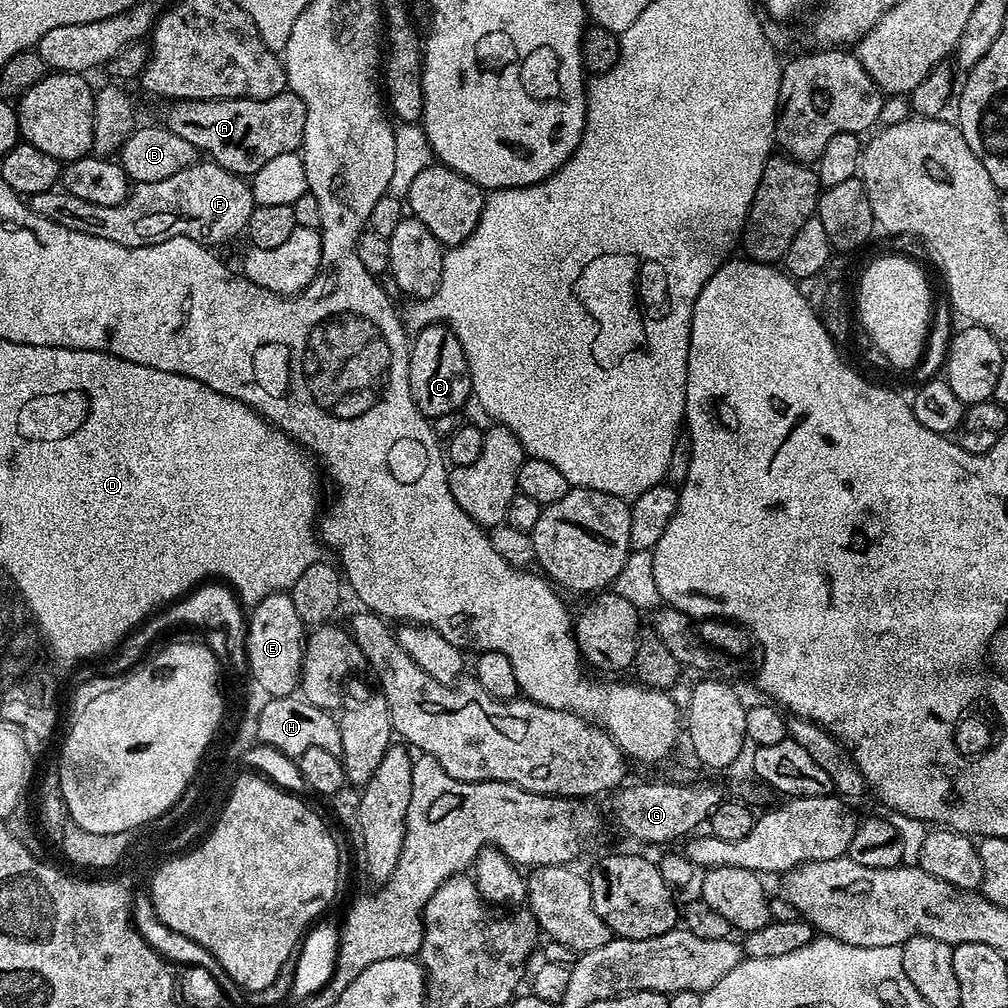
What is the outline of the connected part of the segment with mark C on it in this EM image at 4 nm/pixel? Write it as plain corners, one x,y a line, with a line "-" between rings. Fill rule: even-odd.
427,324
415,333
408,350
408,377
410,394
418,410
429,418
459,412
467,400
473,399
468,359
462,350
462,342
458,342
447,324

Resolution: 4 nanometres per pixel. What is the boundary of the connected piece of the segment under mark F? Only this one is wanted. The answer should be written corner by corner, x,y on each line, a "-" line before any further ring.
211,162
186,166
186,170
178,170
178,174
162,178
162,182
136,184
129,191
128,199
118,206
98,206
67,190
34,194
30,203
34,214
50,218
50,222
58,222
58,226
66,226
66,230
94,234
94,238
106,238
106,242
118,242
118,246
127,248
150,246
179,236
199,244
217,246
247,229
250,214
257,205
251,183
245,177
235,176
230,170

